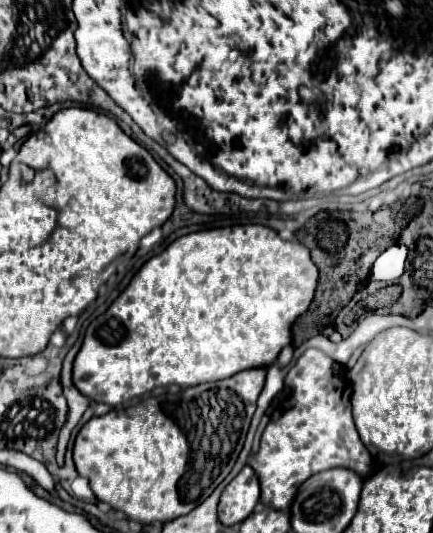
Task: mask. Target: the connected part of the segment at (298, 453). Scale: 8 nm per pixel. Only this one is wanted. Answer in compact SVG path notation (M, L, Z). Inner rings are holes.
M308 349L286 375L286 385L292 389L288 401L270 417L258 453L252 453L248 463L260 479L260 501L272 509L288 509L296 489L310 475L332 467L346 467L366 477L374 471L374 461L354 427L350 409L350 383L332 377L332 359L318 349Z

